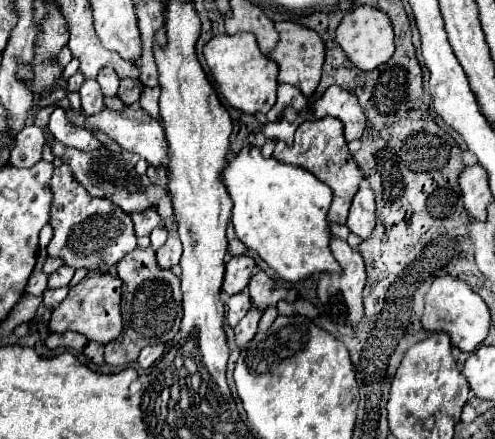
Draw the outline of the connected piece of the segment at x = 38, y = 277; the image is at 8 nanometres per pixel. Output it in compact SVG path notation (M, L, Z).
M34 271L25 288L27 294L40 296L47 289L48 275L43 271Z

